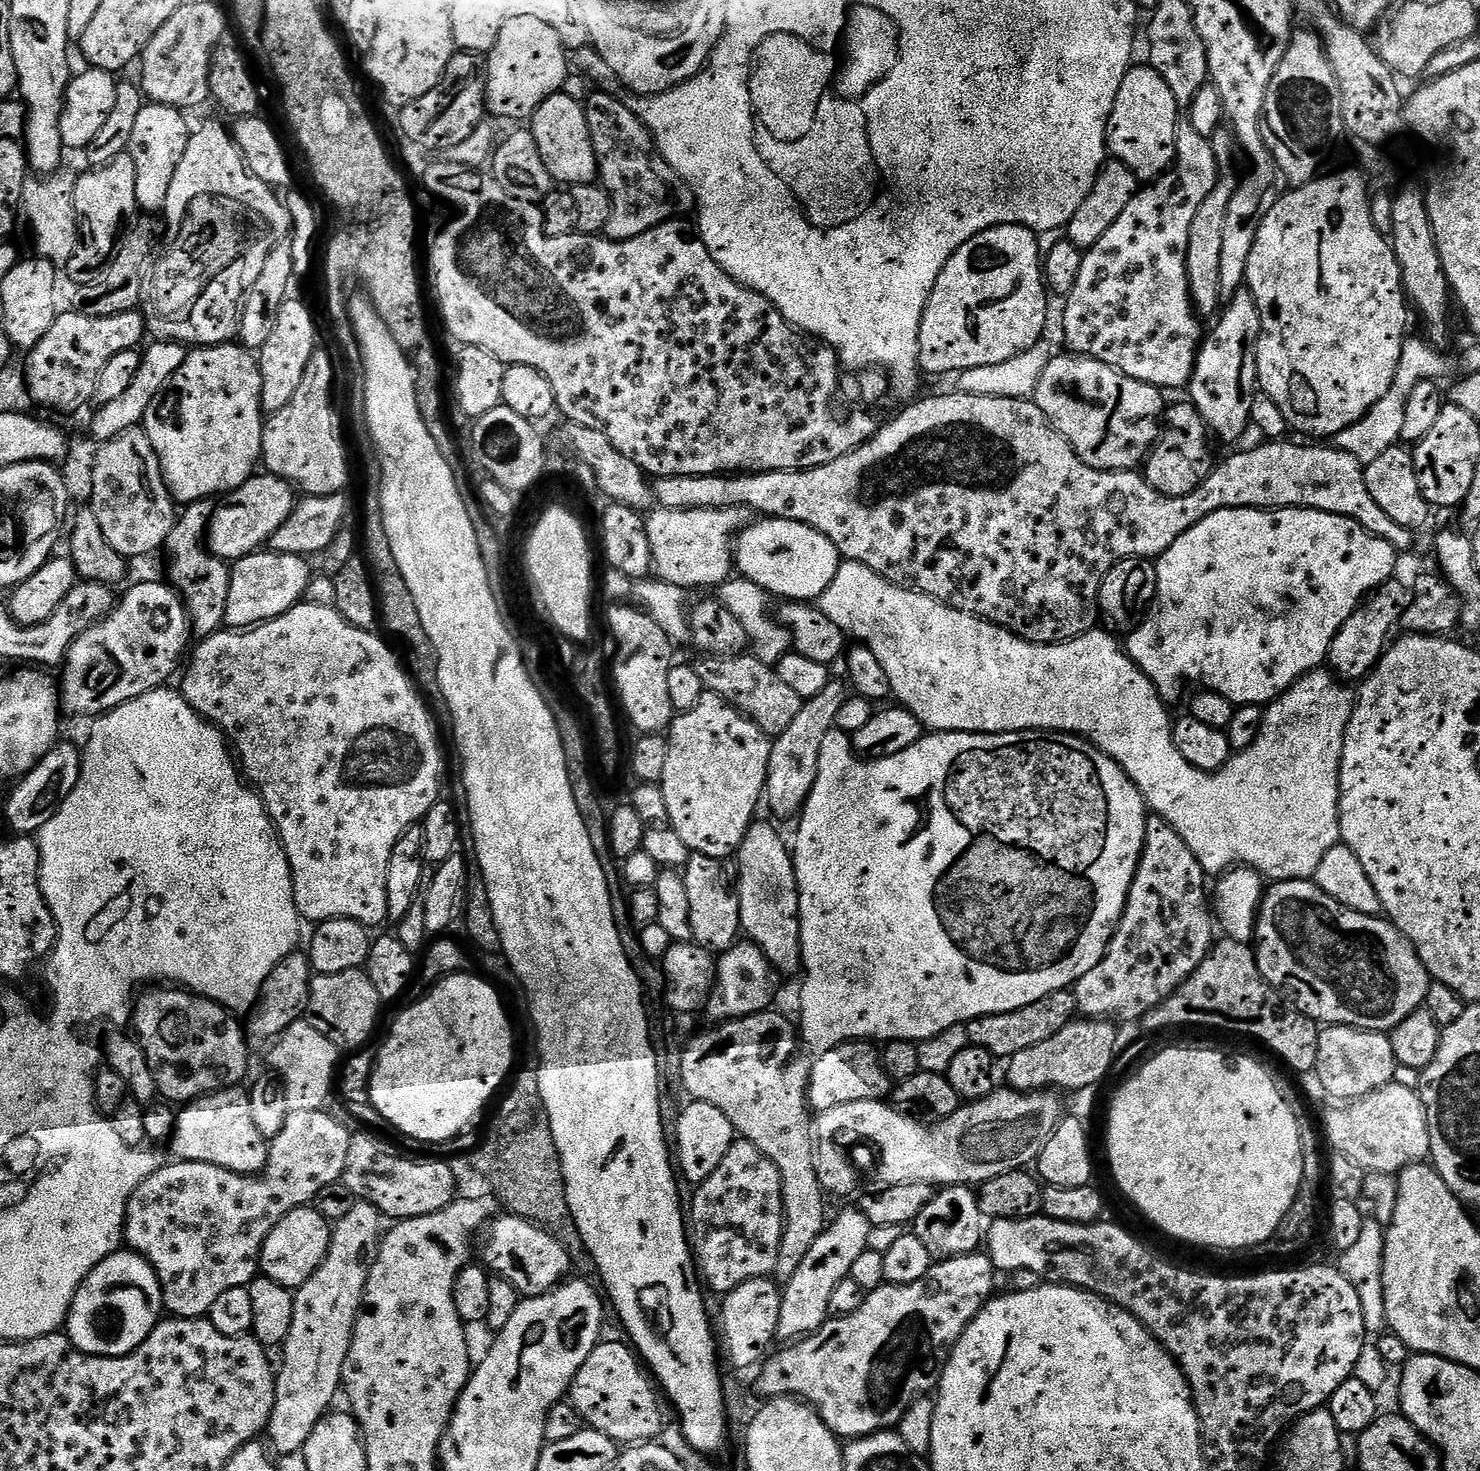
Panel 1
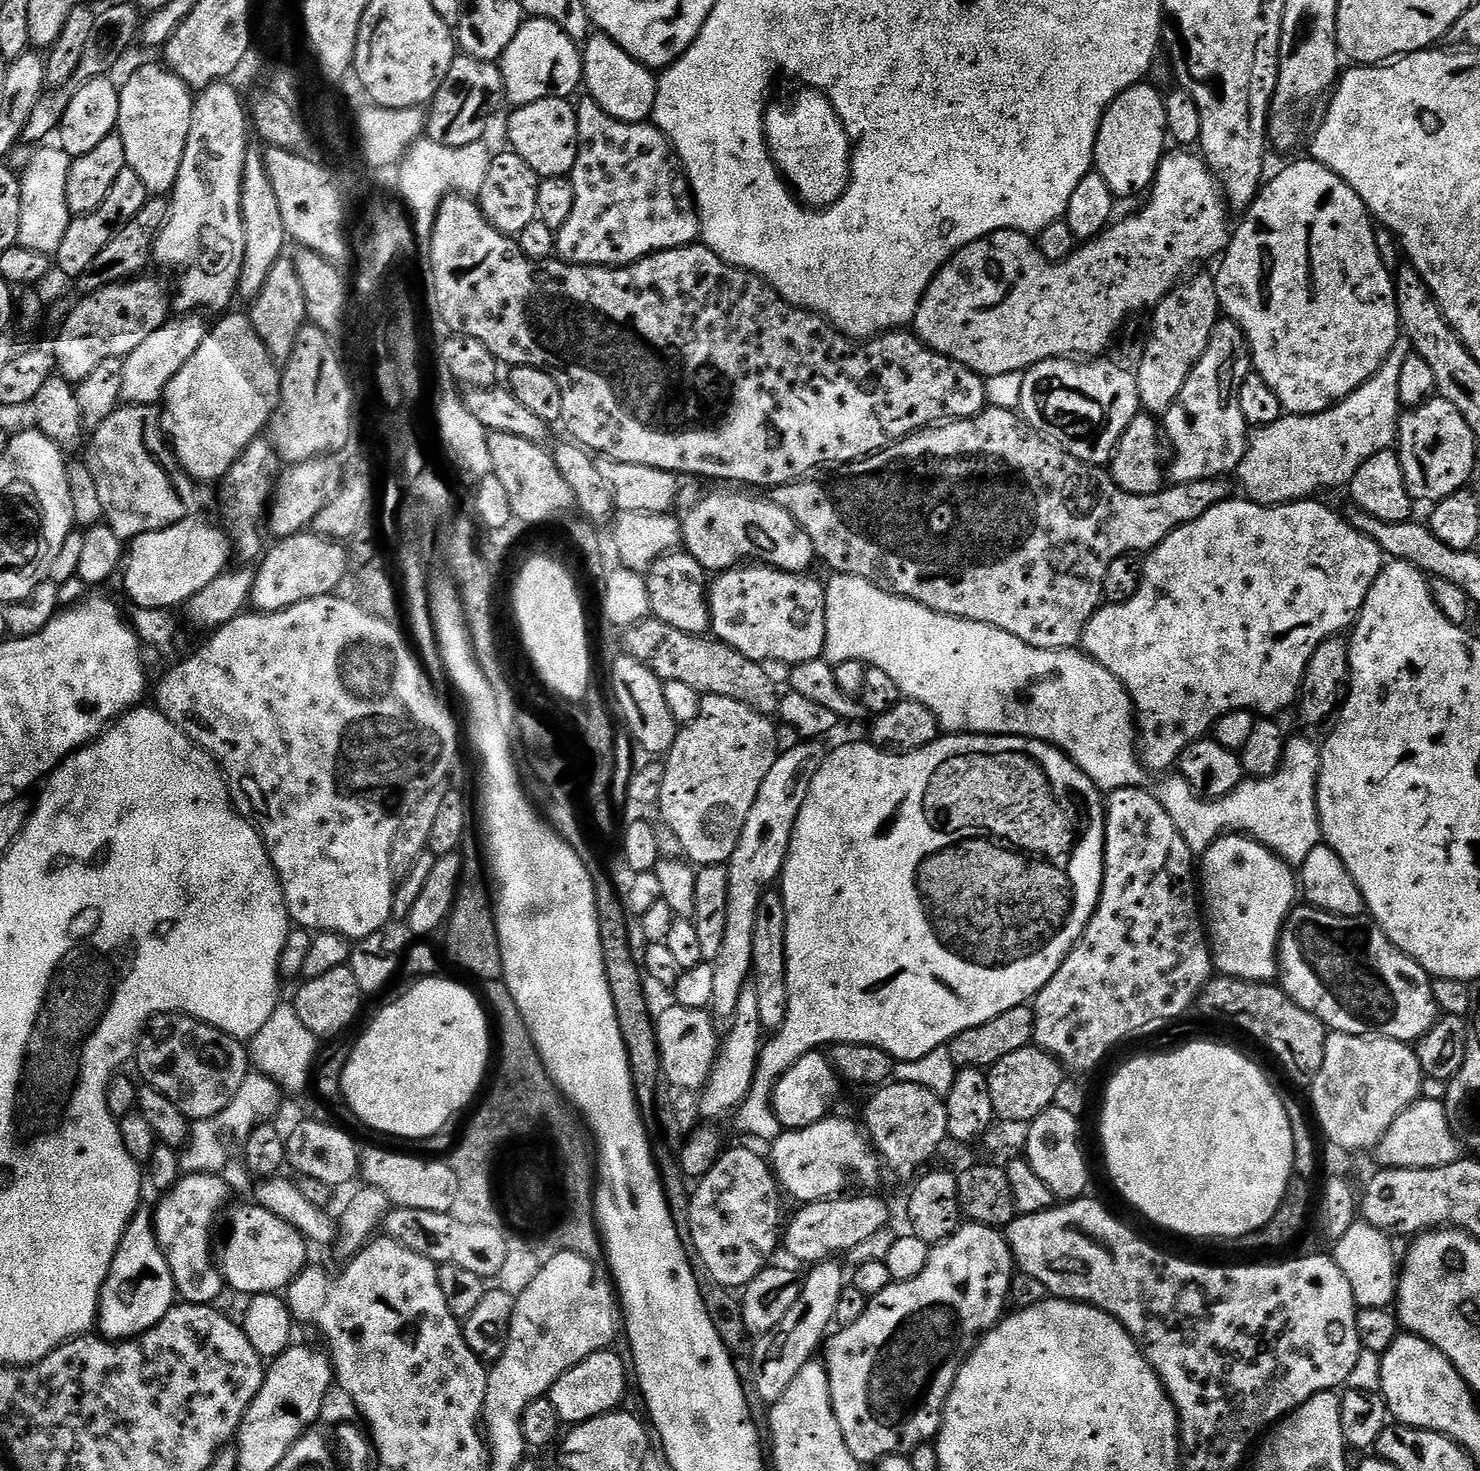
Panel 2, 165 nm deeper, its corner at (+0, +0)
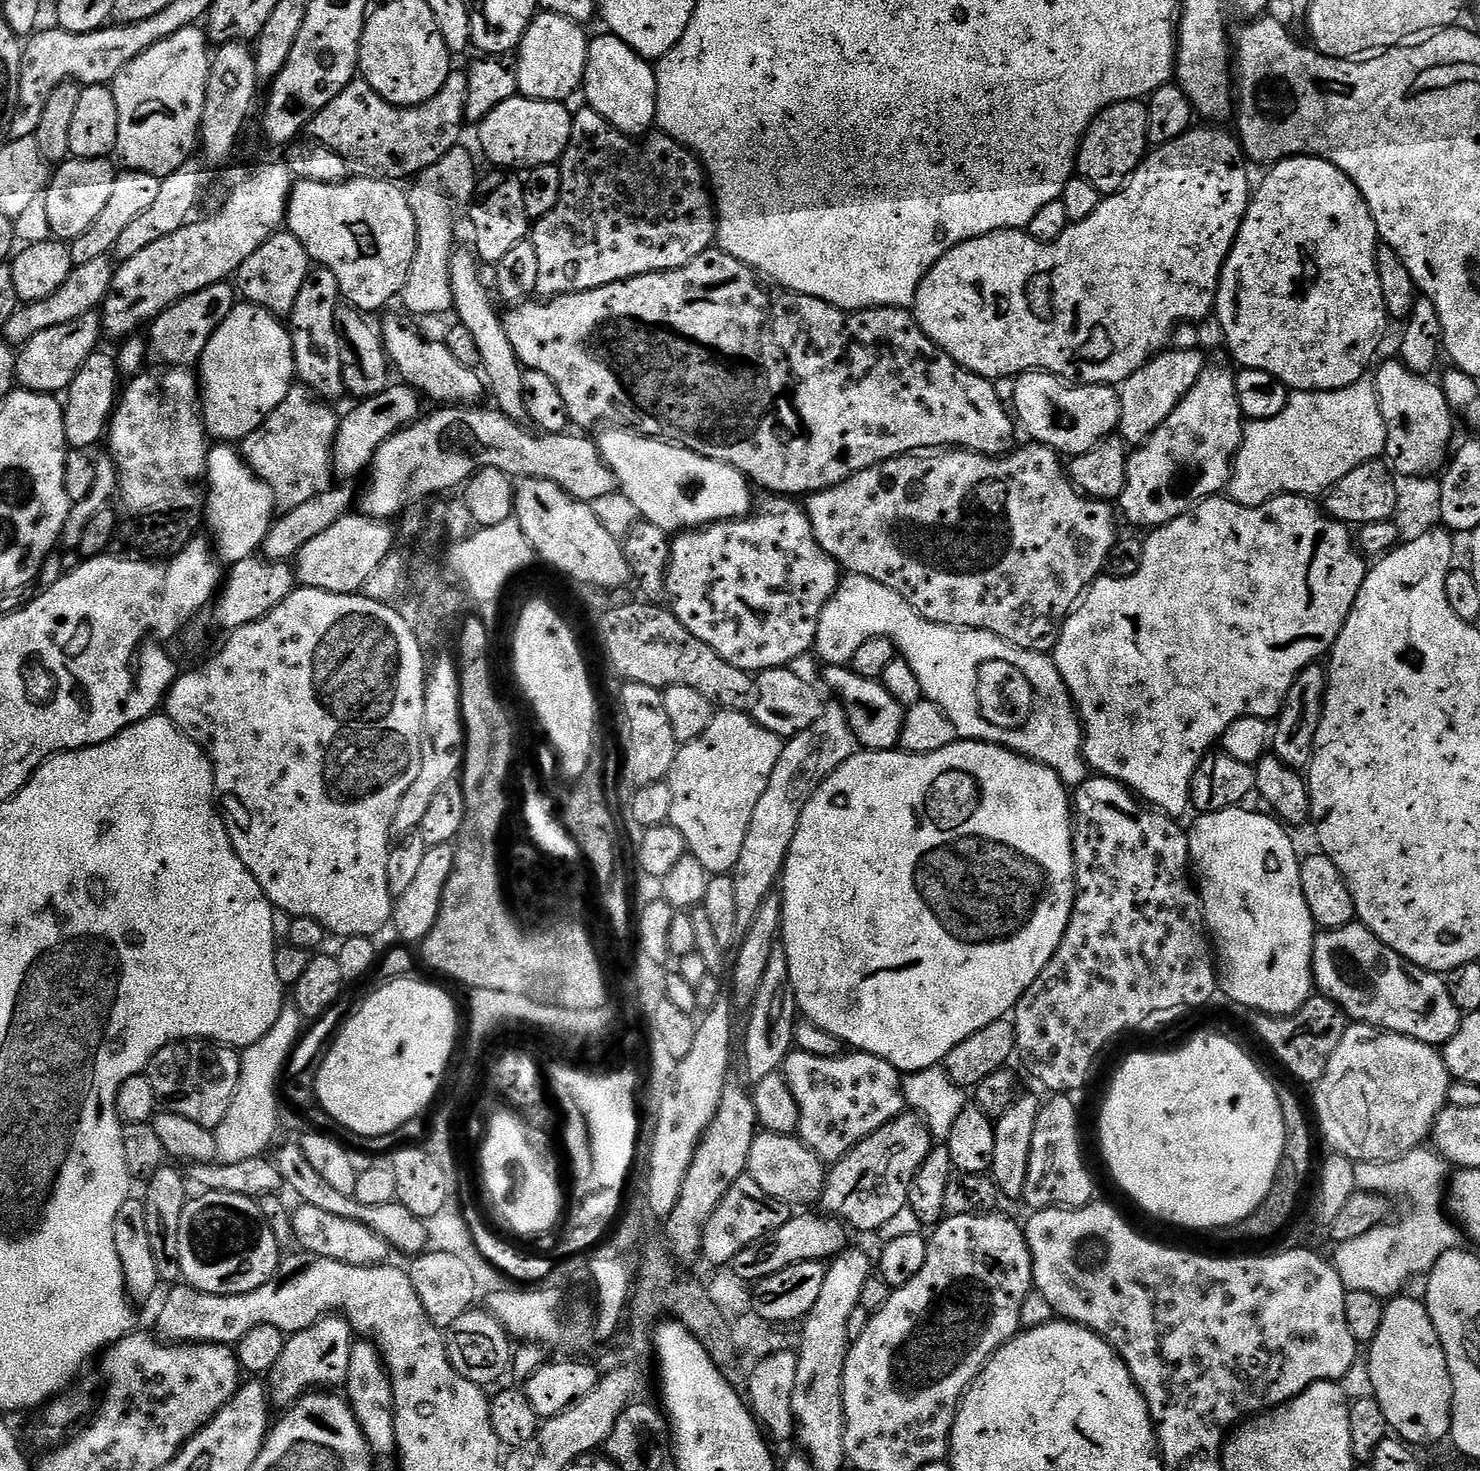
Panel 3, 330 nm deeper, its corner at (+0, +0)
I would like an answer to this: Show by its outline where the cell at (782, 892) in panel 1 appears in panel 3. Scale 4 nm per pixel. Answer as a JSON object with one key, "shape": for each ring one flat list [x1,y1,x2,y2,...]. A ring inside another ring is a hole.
{"shape":[[776,945,770,956,766,975,762,978,755,1002,749,1009,748,1022,744,1032,744,1060,749,1081,756,1083,767,1075,779,1071,783,1067,785,1058,793,1051,795,1045,795,1025,798,1009,789,982,789,960,783,945]]}

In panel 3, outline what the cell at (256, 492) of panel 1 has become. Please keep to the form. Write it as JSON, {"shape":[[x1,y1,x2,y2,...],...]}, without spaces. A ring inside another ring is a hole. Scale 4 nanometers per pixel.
{"shape":[[403,382,393,383,384,388,382,394,361,400,348,413,343,413,340,428,336,431,336,445,332,448,332,467,341,481,352,482,360,471,371,465,374,454,382,442,386,442,396,432,402,432,409,424,415,424,422,415,420,409,422,397,415,388,409,388]]}

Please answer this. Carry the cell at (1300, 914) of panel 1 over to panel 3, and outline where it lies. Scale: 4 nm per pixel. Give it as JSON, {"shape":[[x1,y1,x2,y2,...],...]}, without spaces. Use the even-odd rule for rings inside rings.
{"shape":[[1359,922,1317,931,1312,946,1312,982,1315,991,1334,1001,1349,1021,1397,1032,1423,1044,1443,1046,1460,1025,1462,1013,1450,998,1447,979,1414,966]]}

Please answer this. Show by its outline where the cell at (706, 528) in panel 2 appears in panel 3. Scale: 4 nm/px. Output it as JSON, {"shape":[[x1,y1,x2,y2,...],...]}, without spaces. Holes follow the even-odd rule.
{"shape":[[609,427,608,432,598,436,600,457,608,463,612,473,616,475,619,491,636,507,637,513,647,523,666,530,669,534,679,534,685,530,707,528,720,520,738,520,753,511,753,485,734,466,726,462,718,462,714,458,706,458,702,454,681,448,680,445,666,440,658,440,644,436,641,432,633,432,631,428]]}

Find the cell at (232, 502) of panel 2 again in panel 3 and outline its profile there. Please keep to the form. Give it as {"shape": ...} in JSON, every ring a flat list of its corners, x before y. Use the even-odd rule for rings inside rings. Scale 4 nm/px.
{"shape":[[293,386,278,402,278,406,239,445,244,461,254,470,276,499,281,513,310,502,334,484,332,448,336,445,336,431,340,428,338,412,323,399,317,398,303,386],[328,407,328,408,327,408]]}

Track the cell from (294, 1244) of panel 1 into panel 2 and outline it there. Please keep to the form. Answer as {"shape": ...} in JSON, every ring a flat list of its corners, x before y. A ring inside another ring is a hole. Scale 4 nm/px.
{"shape":[[255,1202,229,1207,219,1217,214,1244,214,1259,225,1285,231,1291,248,1292,249,1297,287,1289,310,1264,310,1245,304,1235]]}

